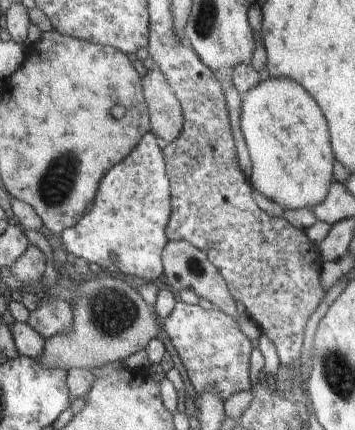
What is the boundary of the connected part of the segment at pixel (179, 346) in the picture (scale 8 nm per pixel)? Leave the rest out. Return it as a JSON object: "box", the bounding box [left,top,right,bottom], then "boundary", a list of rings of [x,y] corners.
{"box":[162,300,254,401],"boundary":[[[178,300],[171,314],[162,321],[163,329],[198,395],[202,392],[213,392],[224,401],[236,391],[251,389],[248,380],[248,357],[254,341],[250,341],[239,330],[232,317],[218,308],[205,310],[198,304],[185,304]]]}

